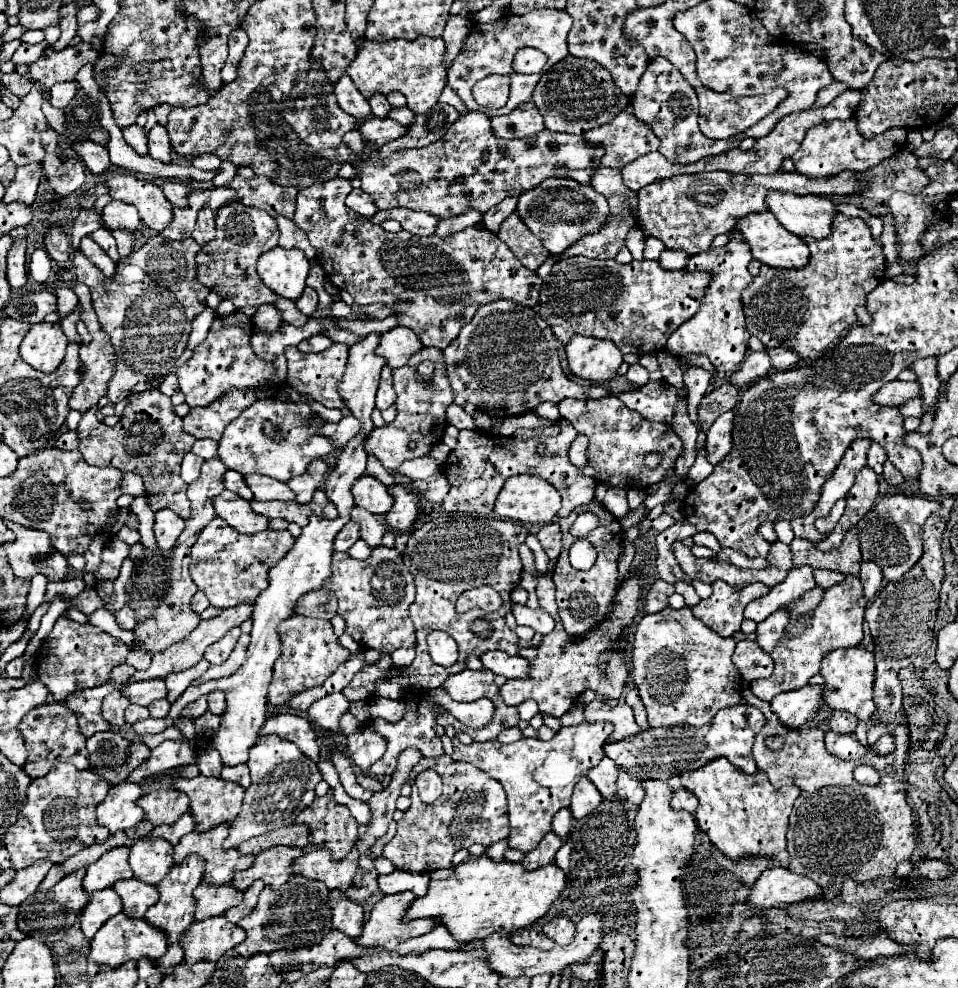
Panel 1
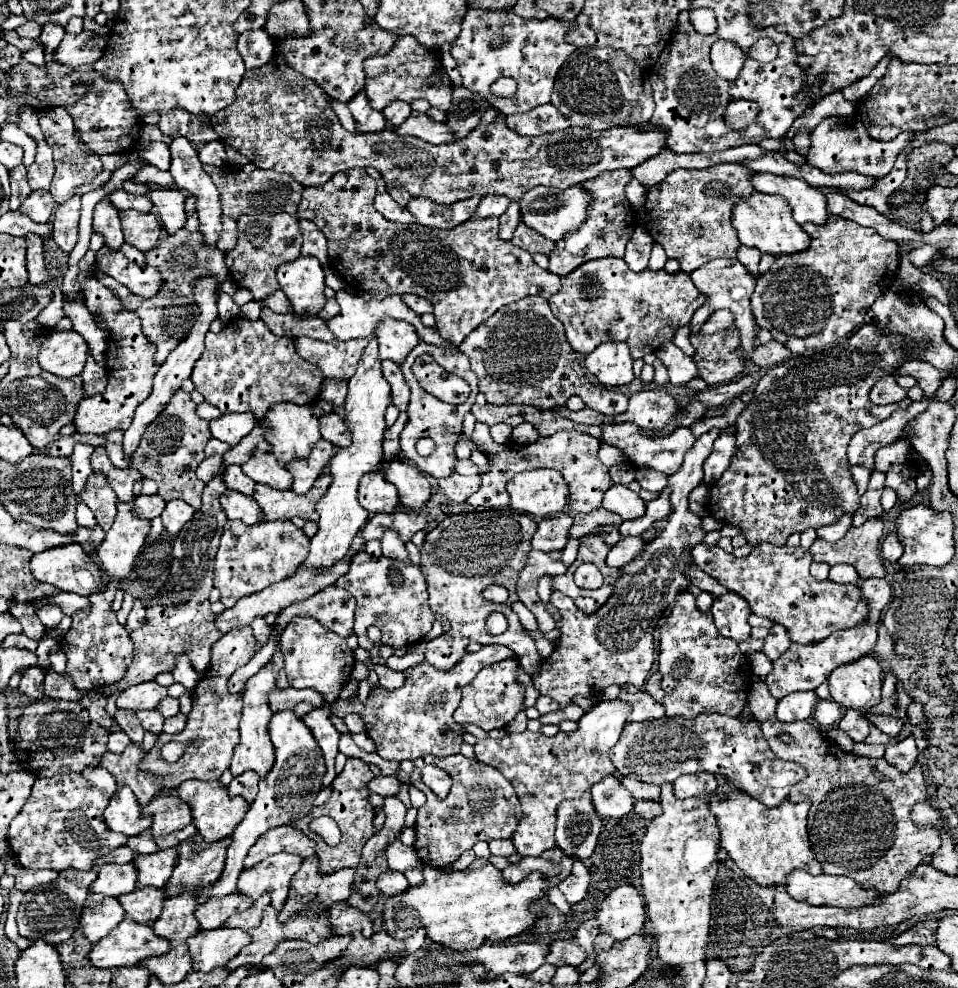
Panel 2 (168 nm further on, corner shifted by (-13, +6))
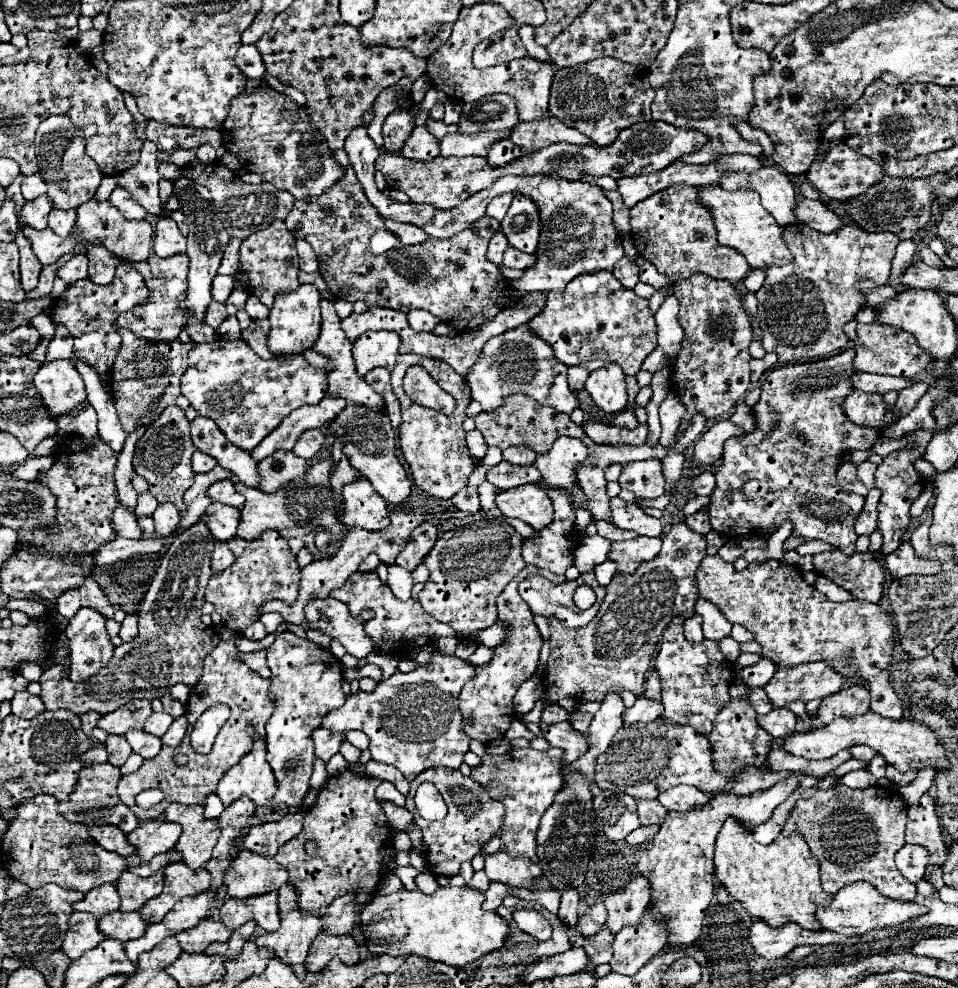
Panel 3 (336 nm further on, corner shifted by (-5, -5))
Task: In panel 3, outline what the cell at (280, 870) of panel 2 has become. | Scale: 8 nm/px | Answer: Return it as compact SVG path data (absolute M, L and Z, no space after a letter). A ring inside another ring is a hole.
M269 892L265 896L251 896L249 900L225 900L219 910L221 922L235 932L245 922L255 922L265 932L273 932L279 928L279 912L277 912L277 892Z

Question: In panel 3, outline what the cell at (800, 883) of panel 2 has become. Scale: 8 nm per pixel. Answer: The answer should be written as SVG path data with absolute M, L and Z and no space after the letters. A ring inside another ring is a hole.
M855 882L845 888L841 888L835 896L829 908L817 910L817 920L825 930L843 934L843 936L863 936L871 930L887 930L897 928L909 920L915 920L929 910L925 906L919 906L915 902L903 902L903 900L891 900L883 894L879 894L871 884L867 882Z

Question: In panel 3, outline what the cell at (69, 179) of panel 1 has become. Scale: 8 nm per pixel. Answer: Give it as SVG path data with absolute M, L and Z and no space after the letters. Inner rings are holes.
M51 116L39 124L35 136L35 152L39 160L39 174L49 186L47 194L55 208L79 208L83 202L95 196L103 174L99 172L95 160L87 156L85 138L81 132L77 132L67 116Z

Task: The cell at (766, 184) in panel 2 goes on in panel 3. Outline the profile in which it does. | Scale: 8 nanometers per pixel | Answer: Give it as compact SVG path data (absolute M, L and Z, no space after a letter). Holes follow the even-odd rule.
M763 166L753 174L735 172L735 174L723 176L719 186L725 190L753 188L761 196L761 206L773 214L779 226L797 224L797 218L793 216L795 188L789 176L781 172L781 168L777 166Z

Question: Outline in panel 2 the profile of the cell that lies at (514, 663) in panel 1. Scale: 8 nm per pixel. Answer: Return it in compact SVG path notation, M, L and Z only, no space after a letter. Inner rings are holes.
M489 645L483 647L477 653L467 653L453 669L453 673L437 673L437 669L429 667L427 663L421 663L417 667L407 669L407 681L403 687L395 691L387 691L383 687L377 687L373 695L367 697L365 703L359 699L353 699L351 703L339 699L331 711L337 717L345 717L347 713L357 713L365 721L367 735L375 741L377 753L383 759L393 761L415 761L421 755L435 755L435 757L449 757L459 753L459 747L463 739L457 739L455 731L459 731L459 725L453 723L453 711L459 707L461 701L461 689L473 679L485 665L499 663L505 659L517 659L517 655L503 645Z

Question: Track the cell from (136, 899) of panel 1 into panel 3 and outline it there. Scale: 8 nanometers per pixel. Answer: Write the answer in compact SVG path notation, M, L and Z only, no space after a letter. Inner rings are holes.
M111 912L109 916L103 916L99 920L99 932L103 932L107 938L129 942L145 934L147 924L141 920L139 912Z

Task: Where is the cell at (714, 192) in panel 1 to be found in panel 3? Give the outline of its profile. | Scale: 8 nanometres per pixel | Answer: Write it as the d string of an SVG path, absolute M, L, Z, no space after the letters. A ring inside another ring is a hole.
M679 184L637 202L631 208L629 224L637 252L671 280L689 278L701 272L737 286L749 270L747 260L739 252L731 252L731 248L725 248L717 242L713 218L709 210L697 202L697 188L693 186Z

